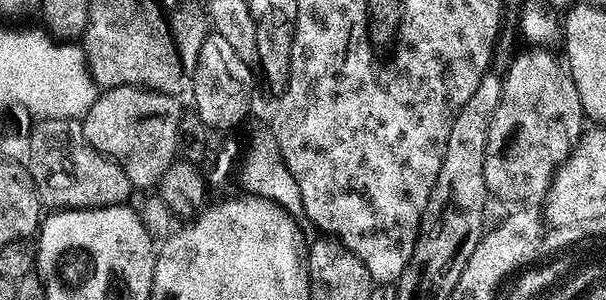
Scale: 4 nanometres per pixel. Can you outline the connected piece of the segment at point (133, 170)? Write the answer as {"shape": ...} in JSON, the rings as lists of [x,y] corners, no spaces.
{"shape":[[[122,85],[104,89],[81,119],[85,138],[105,156],[124,169],[134,188],[150,190],[177,161],[181,153],[181,130],[185,110],[174,93],[161,93],[142,85]]]}

